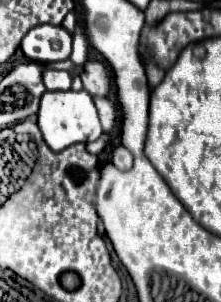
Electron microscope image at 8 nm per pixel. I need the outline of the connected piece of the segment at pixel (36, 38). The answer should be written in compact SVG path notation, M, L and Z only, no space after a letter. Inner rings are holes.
M35 26L21 42L21 50L33 62L57 62L71 56L71 34L63 26ZM51 40L59 40L59 48L51 48Z

